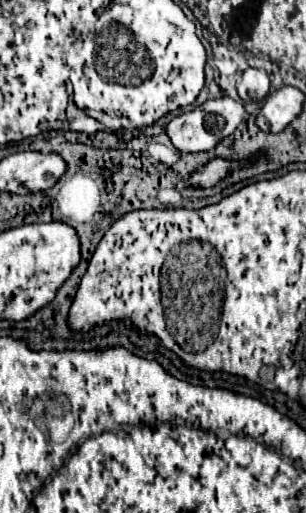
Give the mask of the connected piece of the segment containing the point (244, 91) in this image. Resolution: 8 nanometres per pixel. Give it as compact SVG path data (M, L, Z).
M248 67L238 81L238 95L242 101L262 101L270 89L270 79L264 69Z

